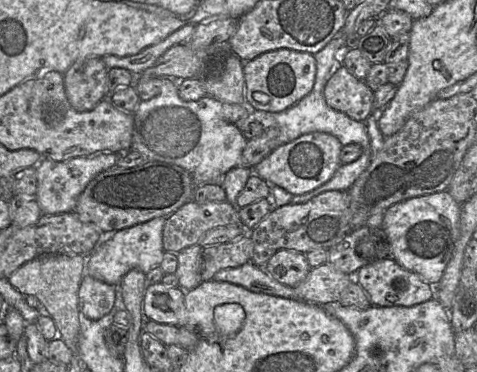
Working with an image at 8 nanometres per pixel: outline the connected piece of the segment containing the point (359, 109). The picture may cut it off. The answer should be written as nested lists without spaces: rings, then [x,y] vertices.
[[[343,65],[334,69],[323,94],[329,107],[356,121],[365,121],[374,112],[374,92]]]

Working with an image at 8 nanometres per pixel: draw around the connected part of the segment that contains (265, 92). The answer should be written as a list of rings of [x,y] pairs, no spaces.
[[[290,49],[265,52],[243,64],[245,100],[251,110],[281,112],[305,97],[313,88],[316,76],[314,55]]]

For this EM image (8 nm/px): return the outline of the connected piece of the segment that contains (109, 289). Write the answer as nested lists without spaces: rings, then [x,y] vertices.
[[[84,275],[78,291],[79,311],[88,319],[98,320],[115,306],[117,286]]]

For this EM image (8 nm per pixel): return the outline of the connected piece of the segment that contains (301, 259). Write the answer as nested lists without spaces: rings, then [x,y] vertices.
[[[286,249],[278,250],[264,266],[259,267],[264,267],[279,283],[292,288],[301,283],[311,270],[306,254]]]

